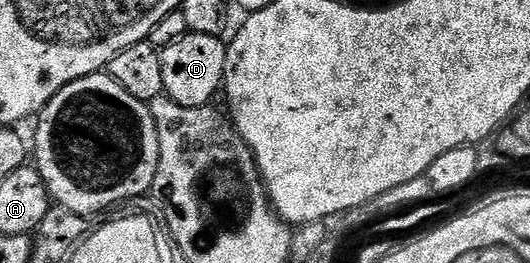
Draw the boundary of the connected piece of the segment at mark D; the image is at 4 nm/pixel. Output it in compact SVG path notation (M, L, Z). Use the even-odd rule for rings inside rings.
M188 31L180 40L162 48L159 57L163 91L173 102L190 108L205 108L214 101L211 99L215 95L220 95L227 57L227 44L220 37Z

